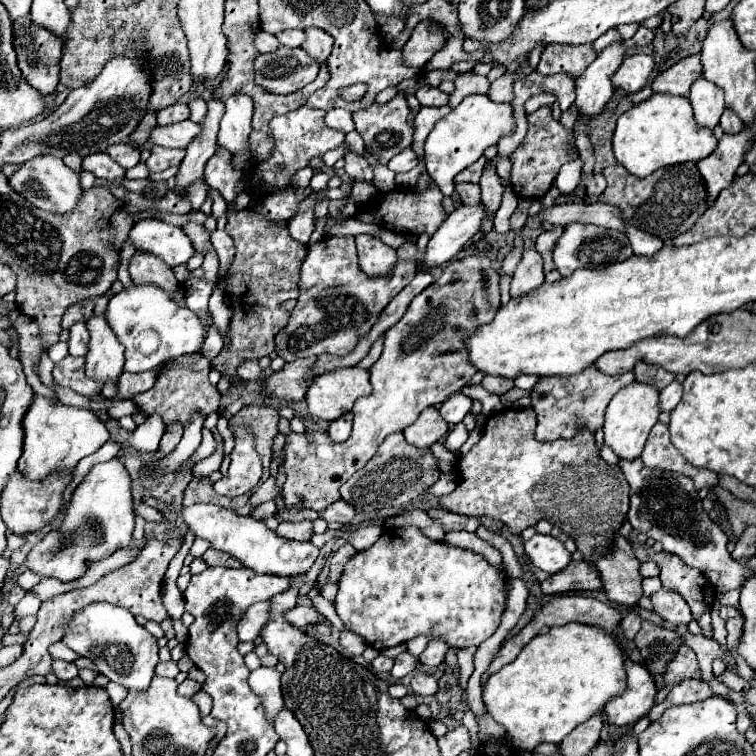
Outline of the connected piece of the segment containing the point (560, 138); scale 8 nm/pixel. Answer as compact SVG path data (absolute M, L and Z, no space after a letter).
M544 106L536 112L528 114L528 134L526 134L524 142L510 156L510 160L512 160L510 184L512 184L514 194L520 200L540 200L540 198L544 198L548 194L548 190L552 188L560 166L578 158L578 154L572 148L574 140L576 140L574 132L564 128L560 122L556 122L552 118L550 106Z

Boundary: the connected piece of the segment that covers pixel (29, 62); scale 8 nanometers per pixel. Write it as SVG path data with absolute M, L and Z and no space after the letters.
M28 16L14 20L14 48L18 52L18 66L22 70L22 76L30 86L34 86L42 96L48 96L58 86L58 72L60 72L60 54L62 54L62 42L48 30L34 26Z

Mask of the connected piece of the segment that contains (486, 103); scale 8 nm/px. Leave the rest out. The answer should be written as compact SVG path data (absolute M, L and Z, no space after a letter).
M470 94L466 96L448 116L444 116L426 138L424 162L430 178L438 184L445 197L455 190L454 178L458 172L476 162L488 146L496 146L504 136L516 132L516 120L510 104L492 102L488 96Z

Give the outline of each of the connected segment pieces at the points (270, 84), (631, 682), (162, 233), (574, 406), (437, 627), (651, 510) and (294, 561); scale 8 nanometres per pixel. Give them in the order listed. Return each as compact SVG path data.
M280 46L270 54L258 54L254 72L258 86L272 94L292 94L318 76L320 64L300 48Z
M626 660L624 668L628 674L628 690L622 696L612 698L604 706L604 716L606 722L614 726L630 728L634 722L644 718L654 706L656 686L652 674L638 662Z
M158 218L138 220L128 236L138 250L156 254L170 268L186 264L194 256L194 246L182 228L170 226Z
M590 366L570 378L558 378L558 376L540 378L538 384L530 390L532 408L538 418L538 428L536 428L534 436L540 442L550 442L550 440L558 440L558 438L570 440L584 428L592 430L592 434L594 434L604 424L604 412L606 412L606 406L612 400L612 396L620 388L626 388L630 382L634 382L634 372L608 376L600 370L596 370L596 366Z
M416 526L388 528L374 546L358 552L344 566L334 600L346 630L362 636L368 646L384 650L416 636L442 638L450 648L480 646L488 640L506 608L508 576L484 556L434 542Z
M620 460L620 470L630 484L628 522L634 530L644 532L654 540L660 540L666 552L680 556L688 566L700 572L716 570L724 574L724 586L742 586L742 582L750 578L750 574L754 574L746 570L744 564L730 558L730 552L726 550L728 536L702 510L698 492L694 490L690 478L666 470L646 468L640 460Z
M194 504L190 508L182 508L182 518L188 524L188 528L196 536L206 538L212 544L212 548L236 556L246 568L252 568L258 574L294 578L308 572L308 568L318 558L318 548L312 546L310 542L286 540L278 536L274 530L268 530L262 520L254 520L250 516L238 516L236 512L218 508L216 504Z

